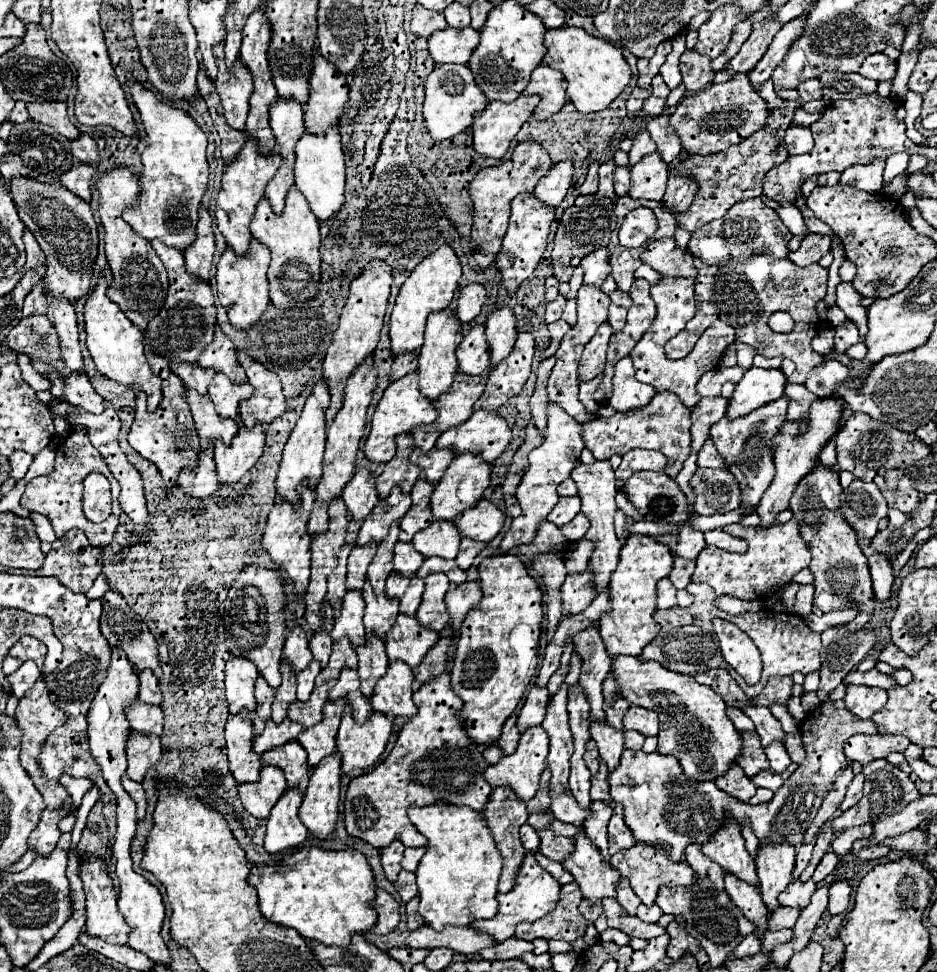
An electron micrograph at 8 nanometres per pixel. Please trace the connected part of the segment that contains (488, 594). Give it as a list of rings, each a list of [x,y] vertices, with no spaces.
[[[498,554],[486,556],[478,566],[482,600],[480,604],[468,612],[464,624],[460,626],[460,640],[456,644],[454,666],[452,666],[452,688],[462,698],[464,708],[460,716],[468,728],[468,736],[474,742],[492,746],[496,738],[500,738],[502,724],[516,710],[518,702],[528,690],[532,676],[536,676],[538,666],[538,640],[540,640],[540,622],[542,622],[542,590],[538,582],[528,574],[526,566],[518,556]]]

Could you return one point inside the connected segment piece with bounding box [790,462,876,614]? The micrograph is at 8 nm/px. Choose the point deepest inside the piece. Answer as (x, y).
(841, 575)

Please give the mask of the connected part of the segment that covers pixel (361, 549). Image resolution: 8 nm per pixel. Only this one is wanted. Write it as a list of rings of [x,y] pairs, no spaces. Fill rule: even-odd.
[[[366,544],[366,546],[356,546],[352,548],[348,556],[348,576],[346,576],[346,590],[362,590],[366,582],[366,568],[372,562],[376,554],[378,544]]]

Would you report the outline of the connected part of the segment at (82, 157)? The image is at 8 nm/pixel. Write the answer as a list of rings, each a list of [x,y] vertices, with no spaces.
[[[82,134],[78,140],[72,142],[72,154],[80,164],[94,164],[94,166],[100,164],[98,146],[88,134]]]

